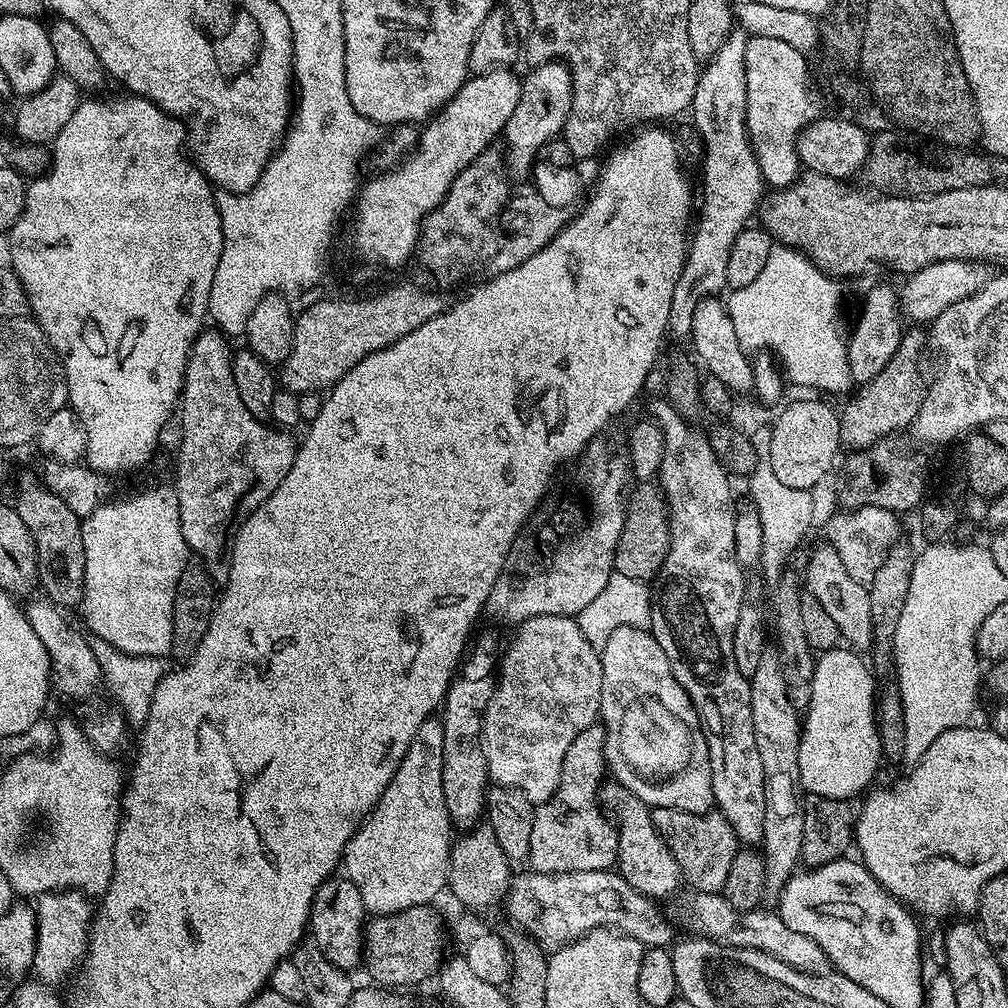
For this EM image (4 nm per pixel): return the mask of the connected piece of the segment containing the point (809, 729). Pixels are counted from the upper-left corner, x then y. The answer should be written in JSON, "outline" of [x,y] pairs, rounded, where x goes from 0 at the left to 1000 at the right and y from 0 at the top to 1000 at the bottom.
{"outline":[[[830,641],[813,648],[808,665],[808,688],[804,688],[804,700],[796,714],[792,744],[792,764],[799,787],[844,795],[845,790],[866,781],[865,773],[875,759],[873,725],[870,722],[871,690],[869,687],[865,688],[867,667],[858,652],[856,655],[853,651],[856,650],[852,646],[841,641]]]}

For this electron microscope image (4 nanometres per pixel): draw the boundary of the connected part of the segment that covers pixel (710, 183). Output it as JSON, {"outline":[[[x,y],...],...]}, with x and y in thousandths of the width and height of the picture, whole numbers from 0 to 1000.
{"outline":[[[737,30],[726,31],[720,38],[720,42],[716,44],[716,50],[712,50],[712,54],[706,56],[697,64],[692,77],[692,85],[688,89],[685,116],[687,115],[688,121],[690,122],[690,127],[694,130],[694,137],[699,143],[698,199],[695,202],[693,199],[692,217],[689,219],[688,229],[685,234],[677,272],[674,273],[673,281],[669,286],[669,294],[666,297],[663,328],[668,334],[671,332],[682,336],[687,330],[688,313],[693,301],[701,295],[715,293],[714,290],[721,287],[720,275],[724,244],[728,244],[728,236],[732,236],[734,229],[743,225],[745,218],[742,217],[749,212],[750,205],[752,205],[752,210],[760,194],[758,174],[746,148],[746,139],[742,135],[740,123],[740,44],[742,37],[742,33]]]}

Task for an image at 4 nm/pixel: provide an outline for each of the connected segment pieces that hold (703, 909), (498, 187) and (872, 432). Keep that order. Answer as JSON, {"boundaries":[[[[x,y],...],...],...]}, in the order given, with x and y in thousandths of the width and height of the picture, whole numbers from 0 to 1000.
{"boundaries":[[[[690,885],[683,893],[683,913],[690,920],[688,922],[693,928],[700,929],[703,933],[722,937],[726,940],[756,942],[797,964],[816,965],[819,960],[819,949],[812,935],[800,931],[800,927],[784,923],[784,919],[776,915],[773,907],[769,904],[761,905],[760,901],[755,899],[735,903],[713,885]]],[[[486,146],[473,159],[466,161],[466,165],[450,177],[439,200],[421,218],[415,258],[437,282],[452,282],[462,277],[468,266],[493,249],[492,226],[494,230],[494,219],[506,197],[506,175],[502,170],[501,156],[494,148]]],[[[905,323],[893,335],[891,347],[887,347],[887,355],[879,359],[875,371],[863,375],[863,379],[852,382],[840,394],[841,402],[832,406],[833,438],[838,445],[848,446],[862,444],[872,438],[888,434],[902,424],[905,416],[915,407],[915,399],[919,388],[919,373],[913,366],[917,357],[917,341],[919,345],[919,329],[913,323]]]]}

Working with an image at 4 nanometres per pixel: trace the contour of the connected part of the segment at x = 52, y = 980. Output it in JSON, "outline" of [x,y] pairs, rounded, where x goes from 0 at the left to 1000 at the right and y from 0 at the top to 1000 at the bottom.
{"outline":[[[59,882],[44,885],[37,890],[36,933],[33,965],[41,975],[58,978],[67,962],[76,955],[86,939],[86,928],[89,924],[91,901],[87,899],[86,889],[79,882]]]}

